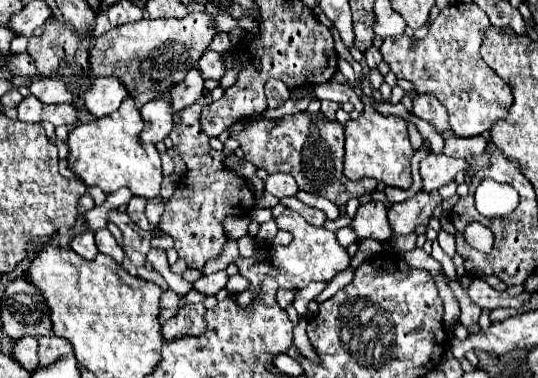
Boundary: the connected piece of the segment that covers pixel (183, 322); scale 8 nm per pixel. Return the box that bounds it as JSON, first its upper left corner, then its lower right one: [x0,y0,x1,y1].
[162,304,206,340]

